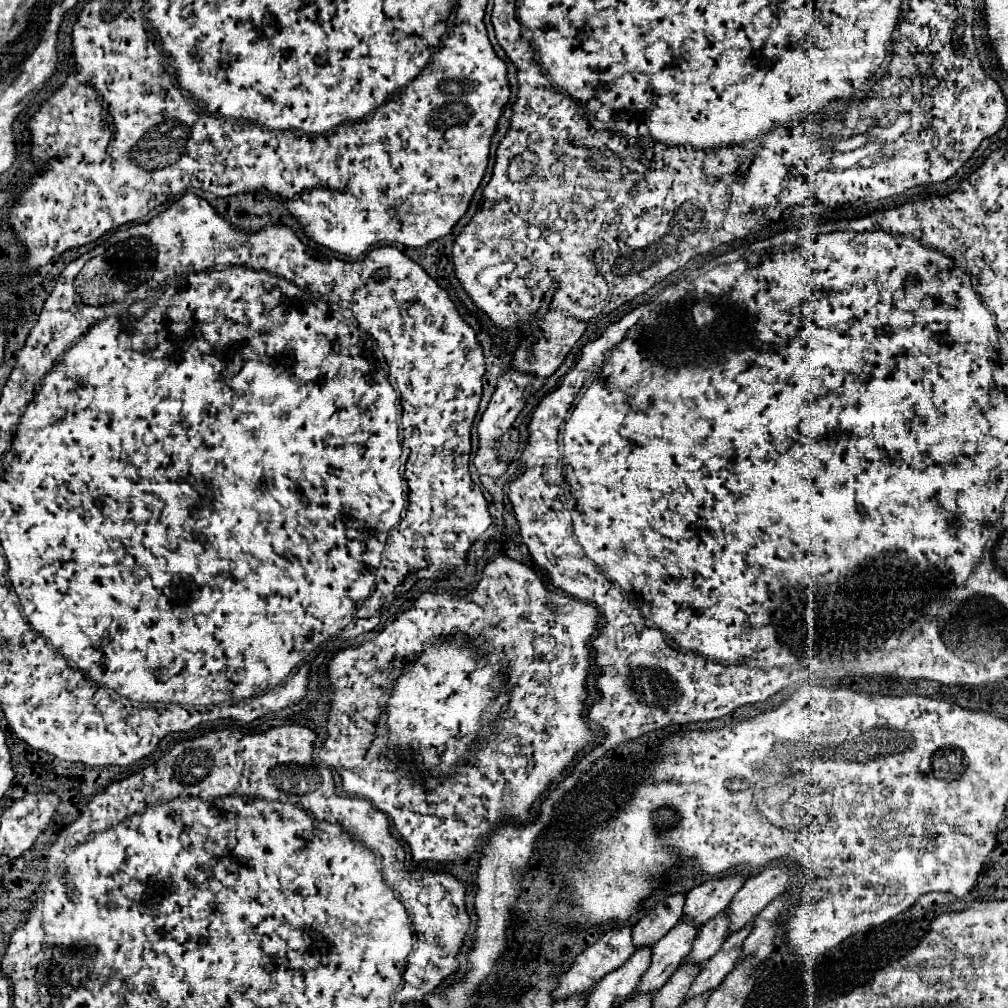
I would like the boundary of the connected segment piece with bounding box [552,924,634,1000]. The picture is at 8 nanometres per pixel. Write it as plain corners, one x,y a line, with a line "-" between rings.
612,926
608,928
606,932
602,932
598,936
598,940
594,944
588,944
584,948
584,952
580,952
572,964
572,968
560,976
560,982
558,982
558,988
554,990
554,1000
560,1000
560,998
568,998
568,996
574,996
574,994
580,994
584,992
584,988
590,988
596,980
600,980
602,976
606,976
610,970
616,970
620,968
634,952
634,946
632,946
632,928
630,926

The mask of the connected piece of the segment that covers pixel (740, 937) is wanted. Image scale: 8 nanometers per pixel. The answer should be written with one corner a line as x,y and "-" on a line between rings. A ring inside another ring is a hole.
748,922
744,928
740,928
740,932
734,932
724,940
722,948
706,962
704,970
694,980
686,1000
696,996
696,994
702,994
702,992
708,992
708,990
716,988
734,970
734,966
740,958
740,948
742,948
744,940
748,938
748,932
752,932
750,928
752,928
752,922

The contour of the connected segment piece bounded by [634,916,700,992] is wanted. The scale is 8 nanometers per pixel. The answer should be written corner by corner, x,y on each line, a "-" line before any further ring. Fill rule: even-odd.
682,916
680,922
652,946
652,964
634,992
662,988
666,980
676,972
676,968
684,962
684,956
692,950
694,936
698,934
698,930
698,924
688,924
688,920
684,920

